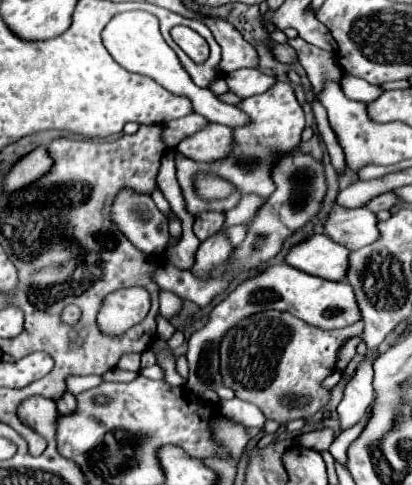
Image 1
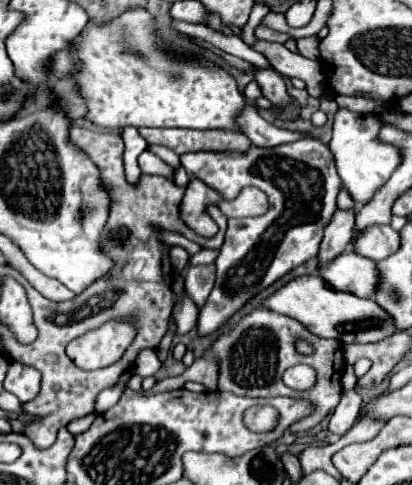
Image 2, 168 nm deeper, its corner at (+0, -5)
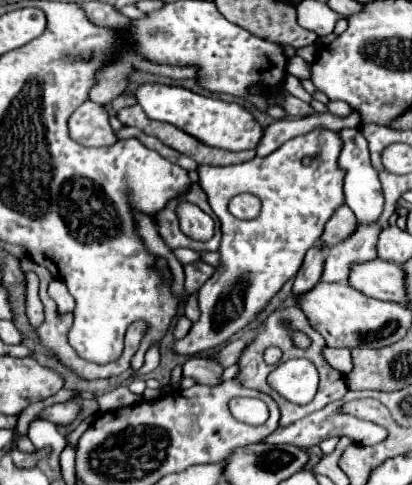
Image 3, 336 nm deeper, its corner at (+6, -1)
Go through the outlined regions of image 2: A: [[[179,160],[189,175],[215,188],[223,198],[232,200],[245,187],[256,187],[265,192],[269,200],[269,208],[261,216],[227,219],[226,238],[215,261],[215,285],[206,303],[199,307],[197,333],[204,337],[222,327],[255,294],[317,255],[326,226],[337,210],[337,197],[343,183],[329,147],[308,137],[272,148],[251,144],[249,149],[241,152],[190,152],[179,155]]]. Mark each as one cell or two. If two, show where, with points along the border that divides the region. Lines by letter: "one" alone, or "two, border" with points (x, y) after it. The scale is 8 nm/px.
A: one

